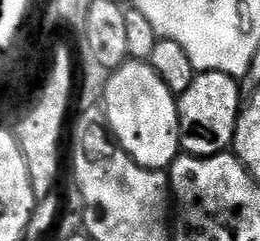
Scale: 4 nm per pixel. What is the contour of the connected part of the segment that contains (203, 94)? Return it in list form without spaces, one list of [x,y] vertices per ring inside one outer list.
[[[201,72],[190,82],[190,90],[178,97],[180,146],[189,156],[217,156],[229,151],[236,139],[236,124],[240,121],[242,103],[237,77],[221,72]]]

